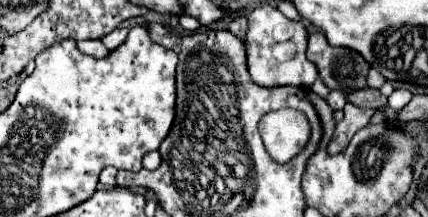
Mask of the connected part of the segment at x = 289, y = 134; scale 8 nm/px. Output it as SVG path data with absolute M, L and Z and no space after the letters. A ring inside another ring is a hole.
M280 108L260 118L258 132L270 158L276 164L286 164L304 150L312 130L308 118L302 112Z

